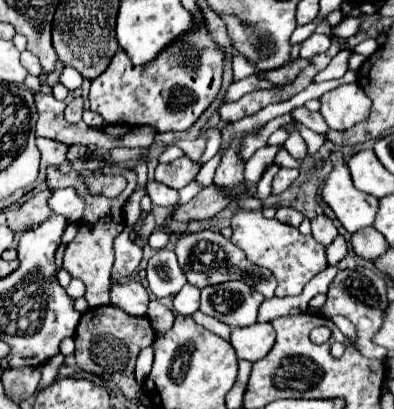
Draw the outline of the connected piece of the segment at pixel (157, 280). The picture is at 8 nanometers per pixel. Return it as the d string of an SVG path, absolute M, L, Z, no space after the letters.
M159 249L147 263L147 281L149 289L157 295L157 299L165 299L177 293L185 283L185 275L177 263L177 257L171 249Z

